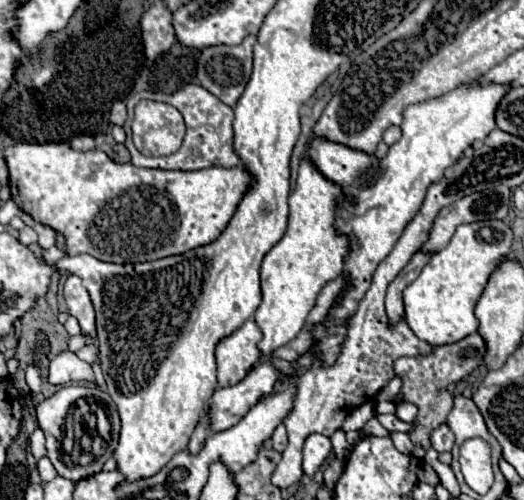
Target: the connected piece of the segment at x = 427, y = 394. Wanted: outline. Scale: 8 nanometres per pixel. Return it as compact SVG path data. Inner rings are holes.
M478 332L454 342L454 344L444 344L444 346L434 346L430 354L426 356L414 356L414 358L398 358L394 362L394 372L402 380L402 400L412 402L418 406L418 414L412 422L412 430L408 432L412 444L414 444L414 456L424 458L430 442L428 434L444 422L446 412L450 410L450 396L448 396L448 384L460 382L468 378L476 368L484 364L484 354L486 354L486 342L482 342L482 336ZM440 404L440 406L438 406ZM444 404L444 406L442 406Z

